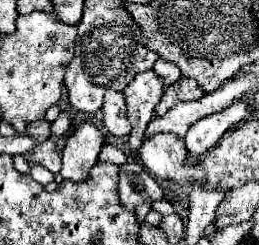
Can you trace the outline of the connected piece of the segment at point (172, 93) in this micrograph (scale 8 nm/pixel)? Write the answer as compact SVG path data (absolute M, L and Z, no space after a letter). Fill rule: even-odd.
M180 78L178 82L170 84L166 88L158 108L156 108L156 116L164 116L180 100L198 100L198 98L202 98L206 92L196 84L198 82L194 82L194 78Z

